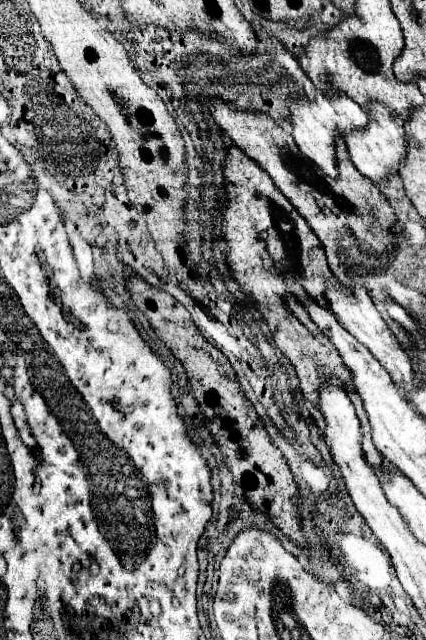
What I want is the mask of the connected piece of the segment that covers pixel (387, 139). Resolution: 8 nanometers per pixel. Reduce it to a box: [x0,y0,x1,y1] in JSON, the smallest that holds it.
[345,101,405,181]

